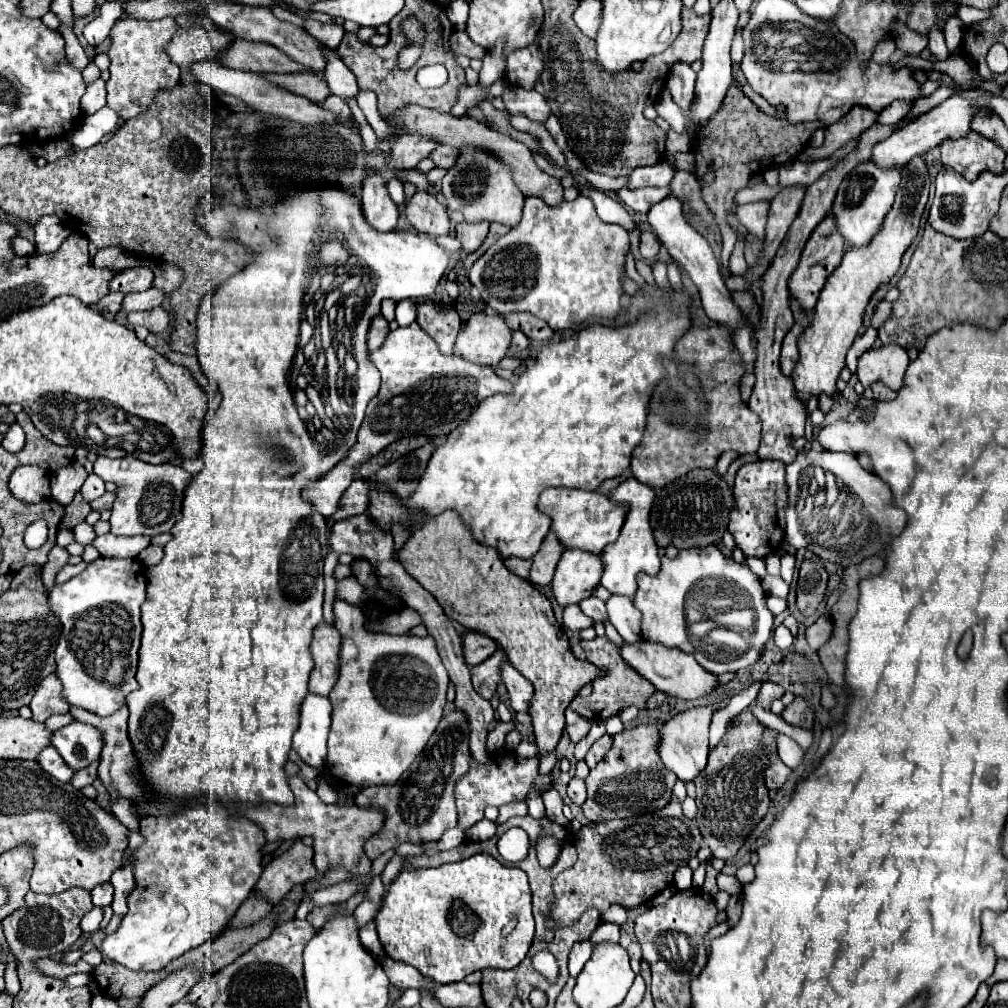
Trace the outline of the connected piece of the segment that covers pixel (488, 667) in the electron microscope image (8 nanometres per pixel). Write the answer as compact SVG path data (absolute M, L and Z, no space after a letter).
M496 650L488 660L484 660L482 664L472 668L472 684L478 690L478 694L486 700L490 700L496 694L496 686L502 682L500 670L502 670L502 662L506 662L506 654L504 650Z

